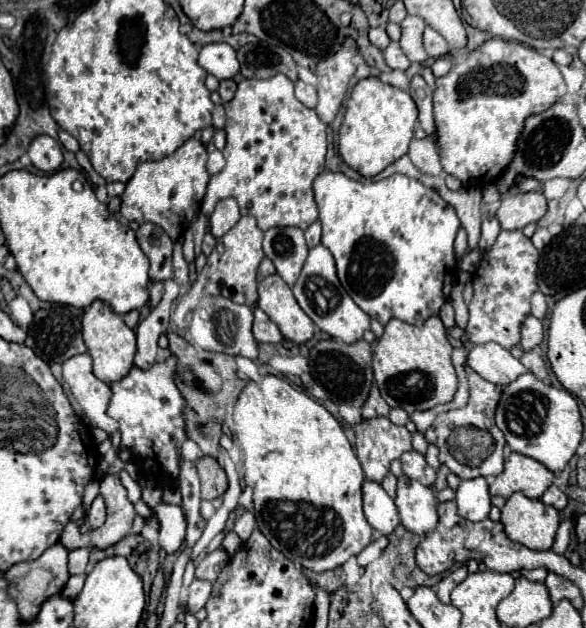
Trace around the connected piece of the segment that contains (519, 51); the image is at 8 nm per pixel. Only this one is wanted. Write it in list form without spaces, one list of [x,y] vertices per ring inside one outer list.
[[[503,39],[485,41],[479,49],[471,51],[463,63],[453,65],[453,69],[445,77],[437,79],[437,89],[433,93],[433,107],[437,123],[437,149],[445,173],[457,177],[467,187],[483,189],[495,183],[513,161],[513,153],[517,149],[517,137],[523,131],[525,119],[529,115],[547,111],[565,93],[567,85],[563,81],[563,75],[559,67],[553,63],[553,59],[549,59],[547,55],[523,43]]]

